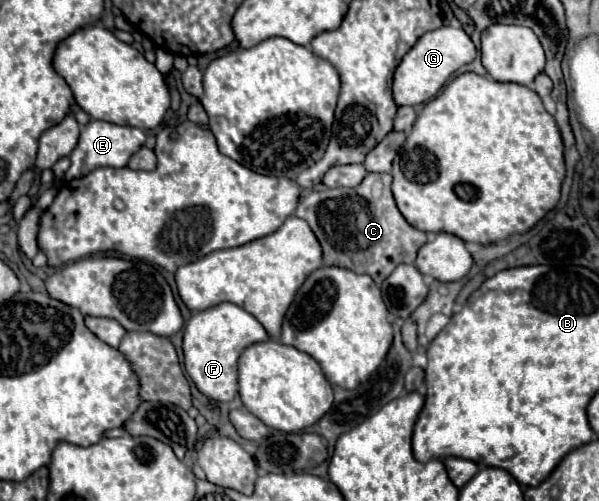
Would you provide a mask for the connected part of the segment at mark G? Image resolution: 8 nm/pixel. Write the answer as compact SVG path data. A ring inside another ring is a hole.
M441 27L435 31L425 33L417 45L403 57L401 65L395 71L393 79L393 99L395 103L401 105L421 105L431 101L439 89L445 85L445 81L463 65L471 63L475 59L477 51L471 41L471 37L463 29L455 27Z

